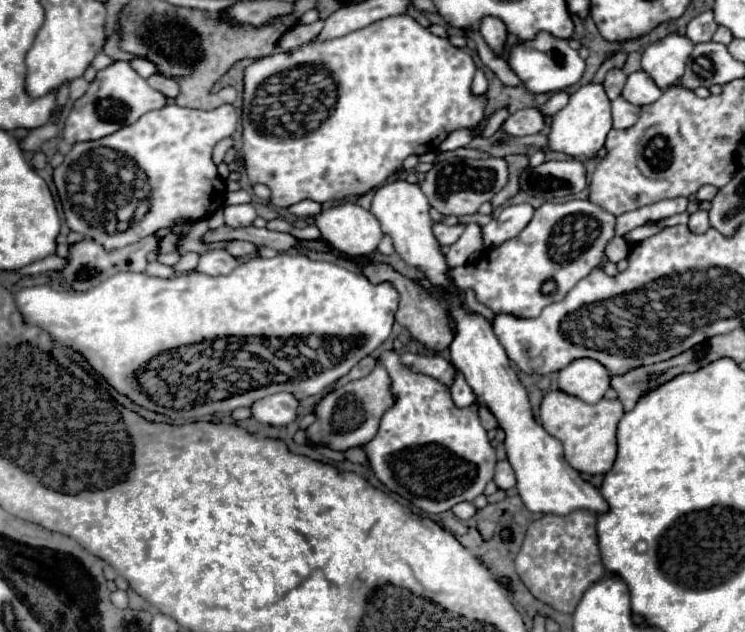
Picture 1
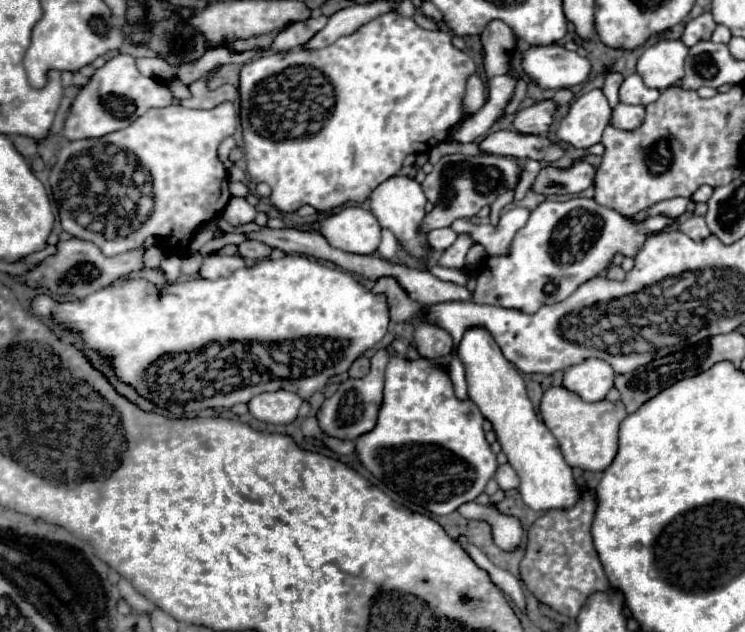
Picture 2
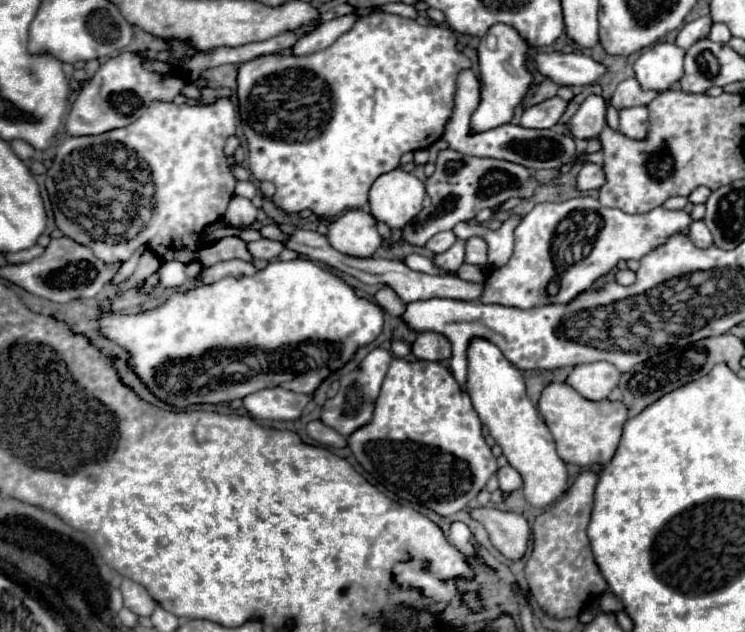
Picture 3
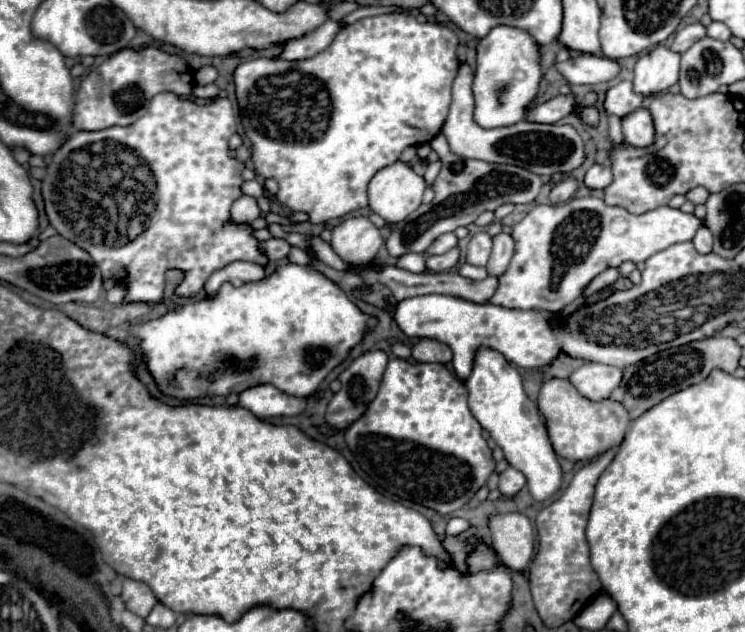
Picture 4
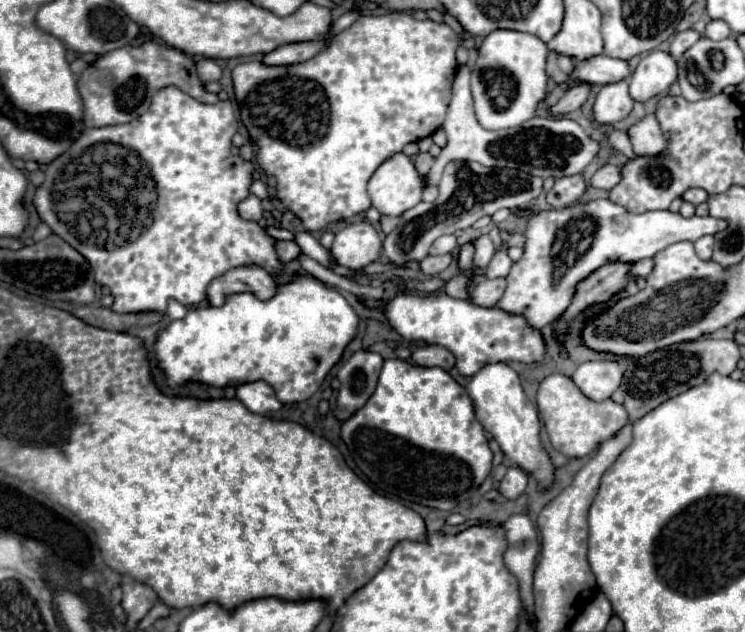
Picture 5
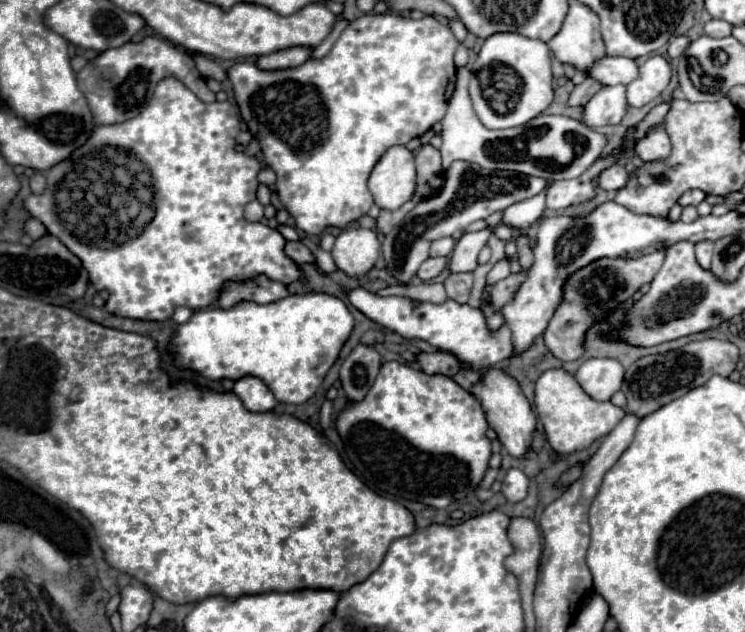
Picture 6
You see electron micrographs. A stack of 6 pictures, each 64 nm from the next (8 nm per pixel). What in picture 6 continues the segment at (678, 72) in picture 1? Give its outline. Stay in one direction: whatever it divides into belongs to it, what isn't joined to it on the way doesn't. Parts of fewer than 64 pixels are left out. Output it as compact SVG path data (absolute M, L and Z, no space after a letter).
M660 54L650 56L640 66L638 78L628 84L628 92L626 92L628 104L640 108L640 106L652 102L668 86L670 78L672 78L672 68L670 68L668 60L662 58Z

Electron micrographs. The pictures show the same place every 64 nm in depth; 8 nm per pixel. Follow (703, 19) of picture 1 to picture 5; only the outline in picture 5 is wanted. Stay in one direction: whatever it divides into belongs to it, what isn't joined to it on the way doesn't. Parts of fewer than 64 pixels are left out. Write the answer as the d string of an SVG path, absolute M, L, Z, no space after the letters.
M696 30L678 32L678 34L672 38L672 42L670 42L670 54L676 56L676 58L680 58L680 56L682 56L682 54L684 54L700 36L702 36L702 34L696 32Z

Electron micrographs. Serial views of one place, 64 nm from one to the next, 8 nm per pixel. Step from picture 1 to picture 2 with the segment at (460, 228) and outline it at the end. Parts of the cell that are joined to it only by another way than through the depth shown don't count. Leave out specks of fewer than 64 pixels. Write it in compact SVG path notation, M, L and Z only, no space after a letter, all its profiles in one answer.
M436 228L436 230L430 230L428 234L428 242L434 250L446 250L448 246L454 244L456 238L458 234L452 228Z

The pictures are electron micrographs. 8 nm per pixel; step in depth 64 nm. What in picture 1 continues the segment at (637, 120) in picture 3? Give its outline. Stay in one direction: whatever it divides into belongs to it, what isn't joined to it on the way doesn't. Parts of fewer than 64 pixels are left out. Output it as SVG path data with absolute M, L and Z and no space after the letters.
M618 96L616 100L612 100L612 118L614 118L614 128L630 128L632 124L636 124L640 114L640 108L630 104L628 100L624 100L622 96Z

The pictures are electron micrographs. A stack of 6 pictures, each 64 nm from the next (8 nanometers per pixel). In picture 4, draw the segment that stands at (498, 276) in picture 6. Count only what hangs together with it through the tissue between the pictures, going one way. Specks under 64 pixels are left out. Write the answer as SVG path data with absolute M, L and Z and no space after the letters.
M500 232L492 238L492 254L490 262L486 264L486 270L490 276L500 276L500 272L506 272L512 252L514 252L514 240L508 232Z

